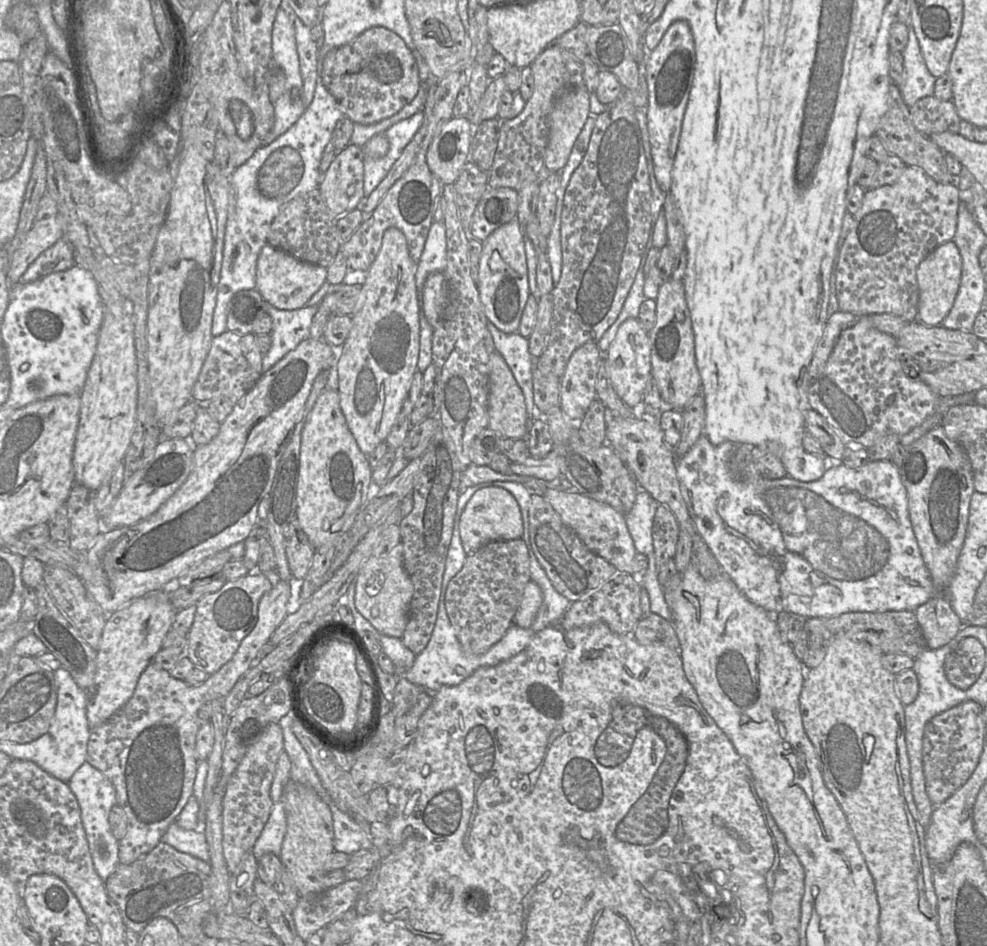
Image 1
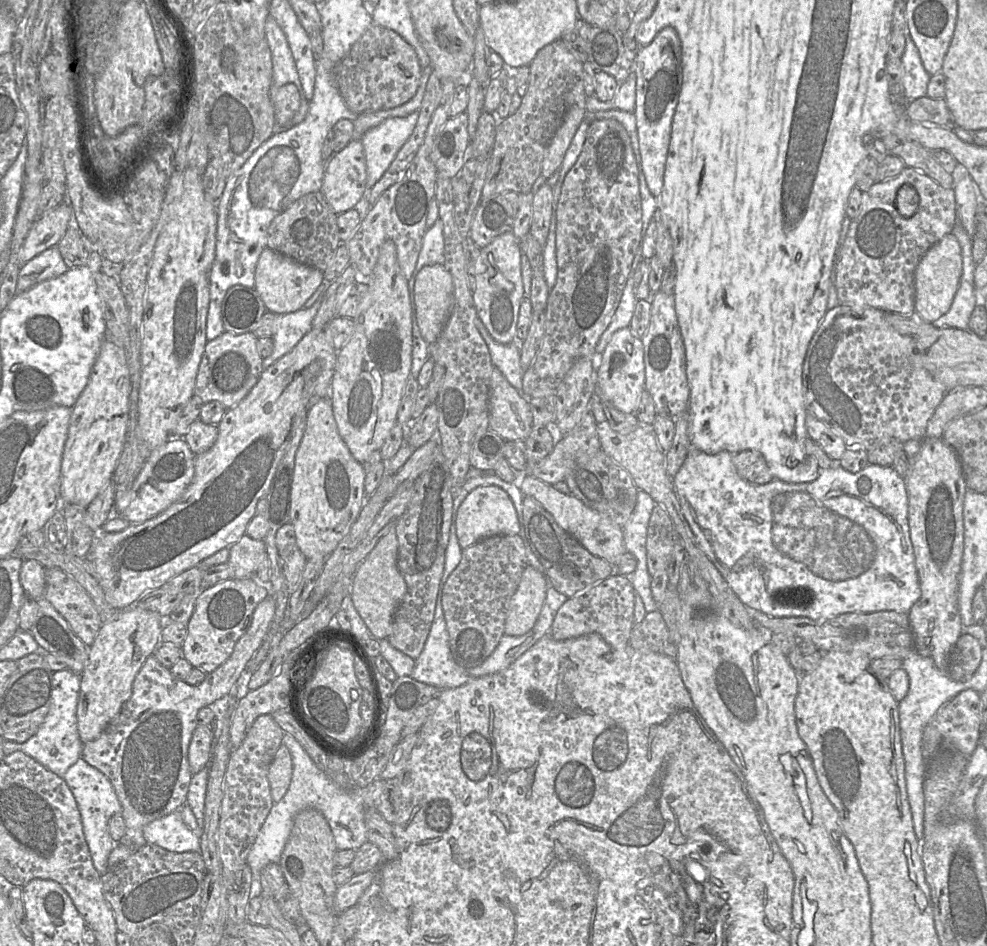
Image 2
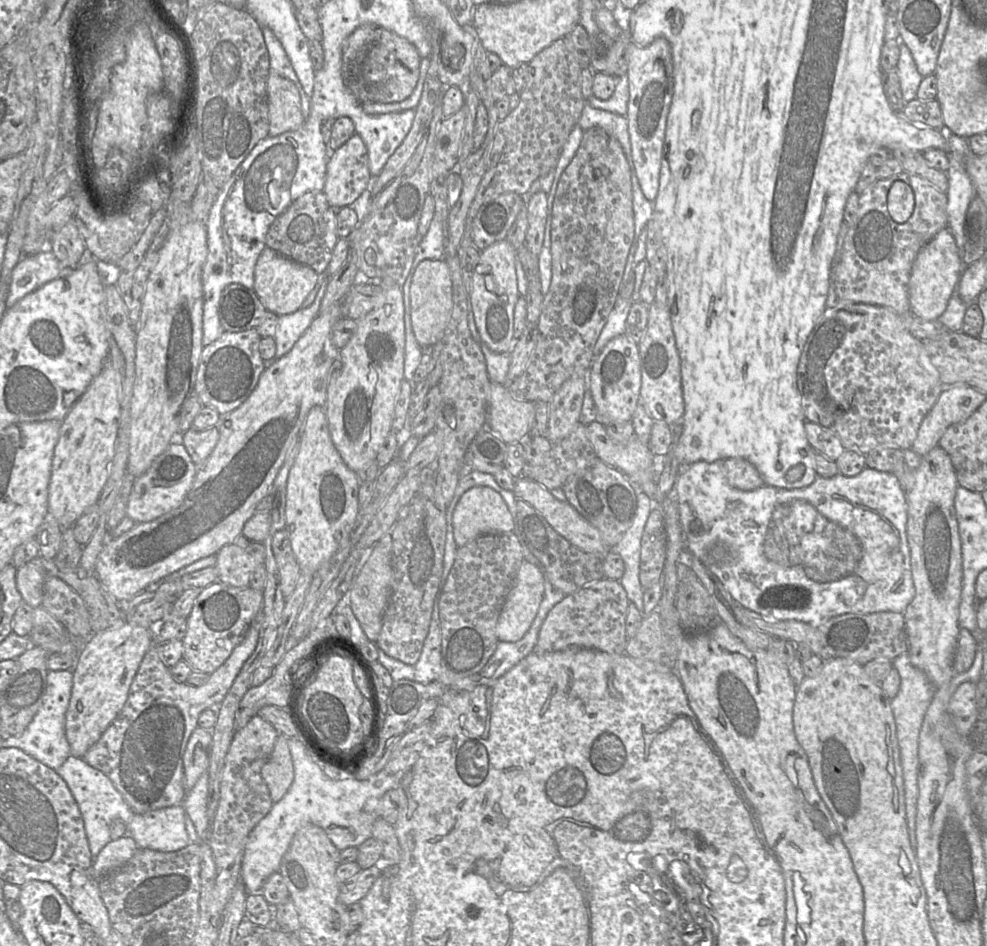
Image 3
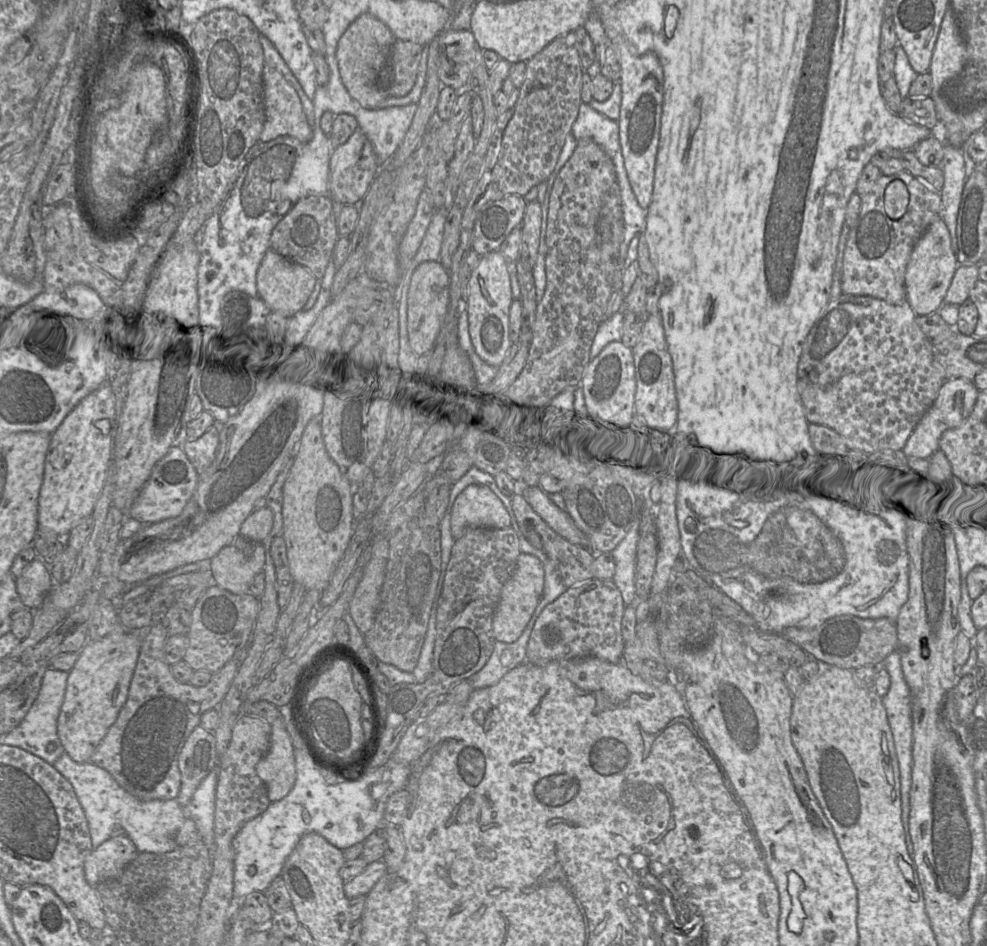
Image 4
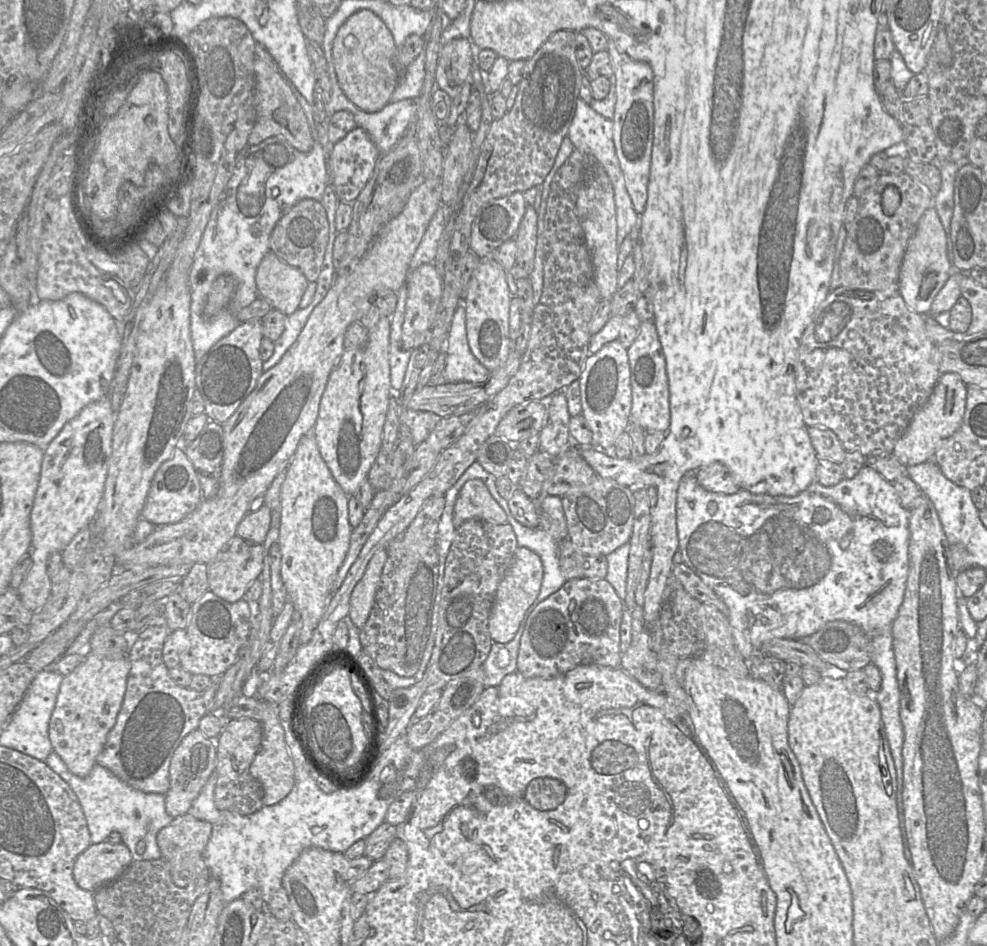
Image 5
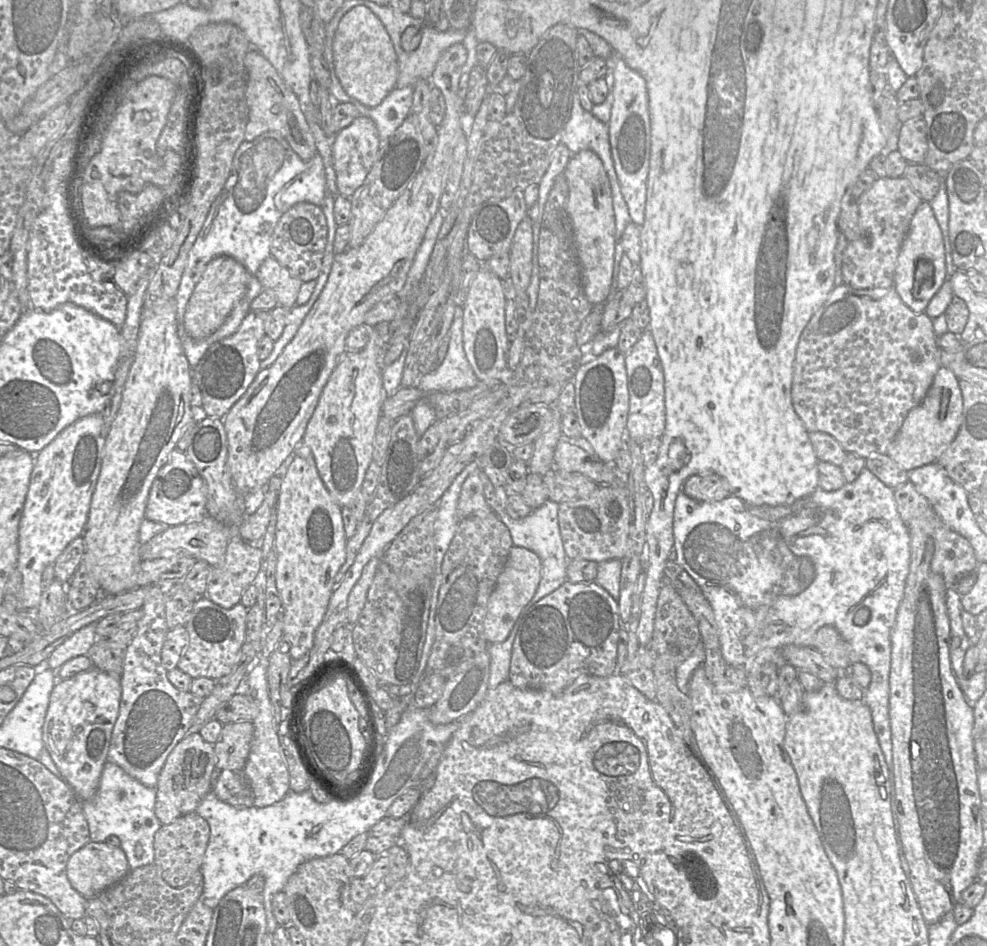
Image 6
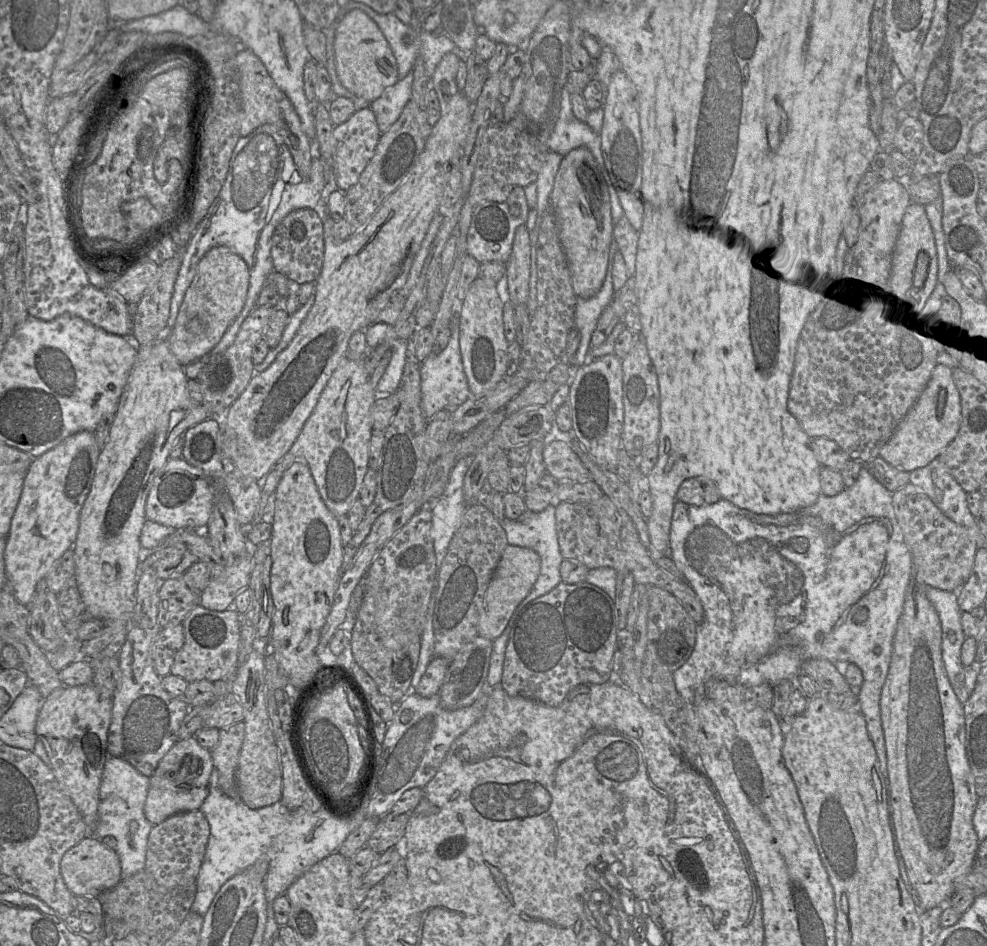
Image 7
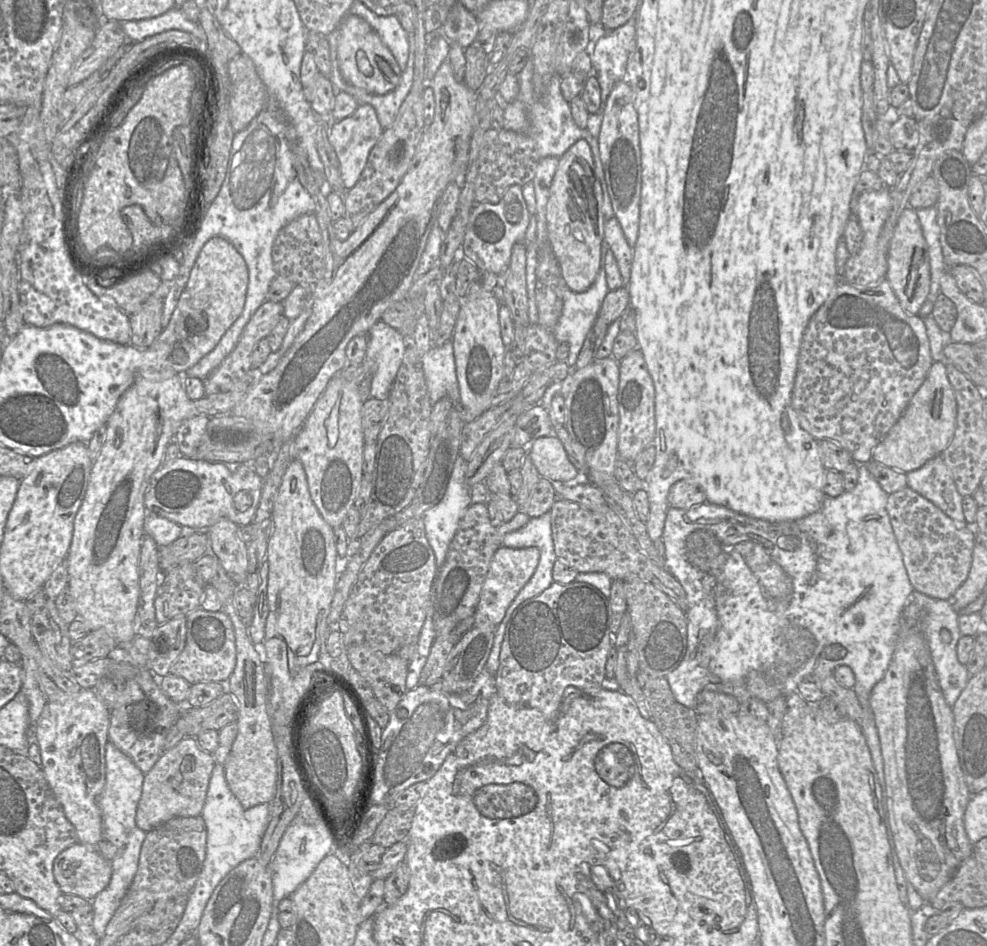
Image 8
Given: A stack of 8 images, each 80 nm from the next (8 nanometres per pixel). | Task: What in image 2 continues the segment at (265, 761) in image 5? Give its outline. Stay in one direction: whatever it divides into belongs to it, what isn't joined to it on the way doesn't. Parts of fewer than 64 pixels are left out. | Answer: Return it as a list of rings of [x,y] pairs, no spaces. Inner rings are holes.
[[[285,744],[277,750],[268,770],[271,796],[274,803],[279,802],[286,794],[293,773],[293,762],[290,751]]]

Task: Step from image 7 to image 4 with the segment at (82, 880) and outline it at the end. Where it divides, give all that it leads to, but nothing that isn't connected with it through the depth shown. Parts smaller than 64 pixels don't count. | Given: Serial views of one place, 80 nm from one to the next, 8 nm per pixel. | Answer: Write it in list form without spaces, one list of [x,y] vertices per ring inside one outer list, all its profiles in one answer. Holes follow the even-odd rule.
[[[129,837],[110,838],[94,848],[84,862],[84,875],[91,886],[116,878],[137,856]]]

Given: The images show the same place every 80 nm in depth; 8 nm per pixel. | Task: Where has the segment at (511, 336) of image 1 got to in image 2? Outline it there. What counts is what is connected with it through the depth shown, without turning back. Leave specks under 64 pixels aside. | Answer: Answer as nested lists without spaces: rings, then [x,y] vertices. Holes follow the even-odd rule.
[[[478,317],[474,323],[488,347],[493,366],[498,368],[507,381],[521,392],[522,378],[526,369],[520,362],[520,348],[512,342],[506,344],[497,342]]]

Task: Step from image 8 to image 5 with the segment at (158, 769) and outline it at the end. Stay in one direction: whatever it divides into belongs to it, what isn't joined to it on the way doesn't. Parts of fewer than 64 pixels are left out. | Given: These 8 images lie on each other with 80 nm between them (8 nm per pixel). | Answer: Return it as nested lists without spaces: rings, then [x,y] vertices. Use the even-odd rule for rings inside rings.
[[[198,729],[186,735],[174,751],[169,766],[170,788],[165,795],[165,809],[172,819],[189,812],[193,802],[215,769],[215,741],[207,738]]]

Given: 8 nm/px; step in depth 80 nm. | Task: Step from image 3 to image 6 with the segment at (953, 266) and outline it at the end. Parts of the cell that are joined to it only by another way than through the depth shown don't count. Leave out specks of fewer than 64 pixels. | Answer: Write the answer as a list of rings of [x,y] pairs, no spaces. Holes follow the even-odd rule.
[[[922,202],[912,217],[908,233],[901,245],[893,288],[913,312],[922,313],[945,280],[947,273],[942,232],[930,202]]]

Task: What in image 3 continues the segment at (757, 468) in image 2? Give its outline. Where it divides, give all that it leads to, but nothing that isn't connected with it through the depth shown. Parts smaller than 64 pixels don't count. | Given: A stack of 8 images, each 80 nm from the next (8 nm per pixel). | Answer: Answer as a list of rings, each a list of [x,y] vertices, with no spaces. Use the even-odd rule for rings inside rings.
[[[732,457],[722,461],[729,485],[741,491],[752,491],[764,485],[758,470],[749,460]]]

